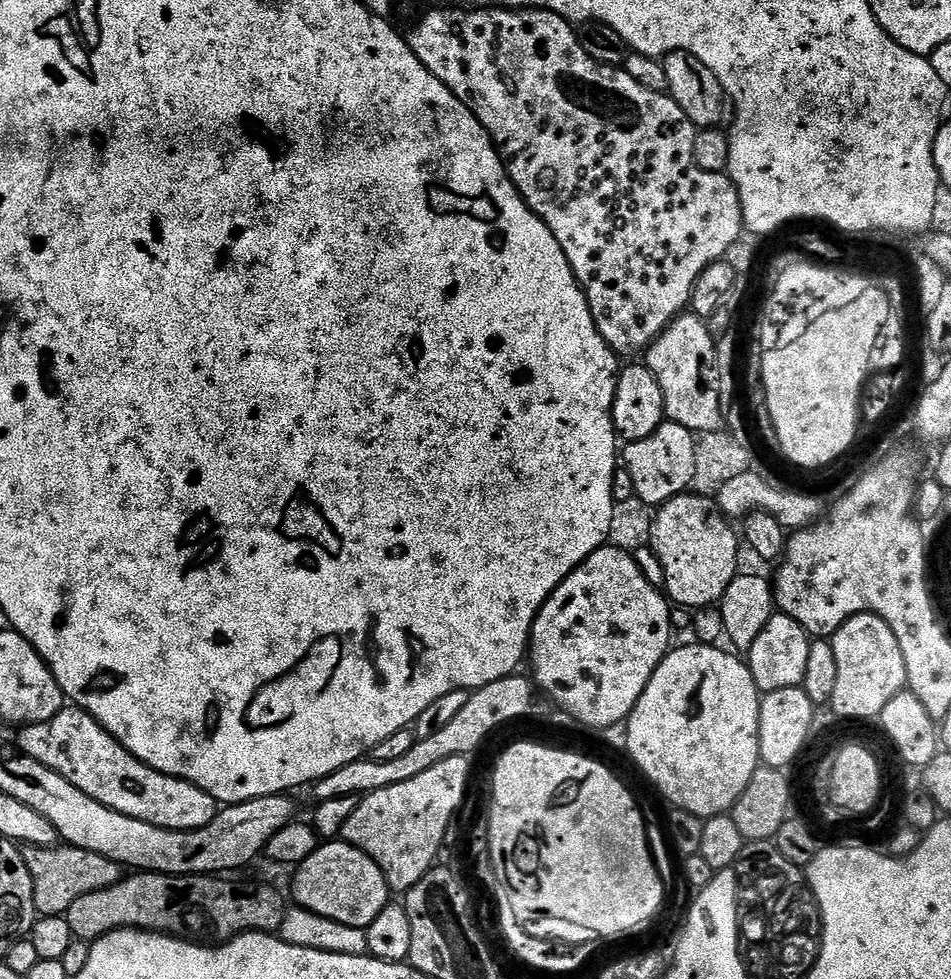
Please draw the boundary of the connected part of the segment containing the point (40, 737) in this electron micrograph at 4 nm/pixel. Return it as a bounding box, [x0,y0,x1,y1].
[18,706,218,830]

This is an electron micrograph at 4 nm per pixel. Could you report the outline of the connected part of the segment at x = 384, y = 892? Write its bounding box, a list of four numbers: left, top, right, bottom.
[292,842,390,929]

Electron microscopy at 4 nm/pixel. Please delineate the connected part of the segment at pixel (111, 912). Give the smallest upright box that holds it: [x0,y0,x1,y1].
[66,872,286,942]

